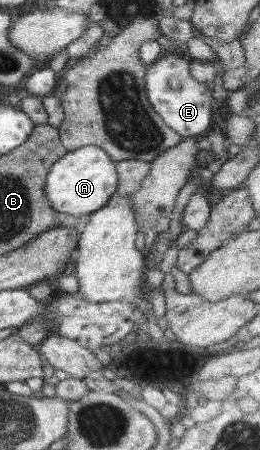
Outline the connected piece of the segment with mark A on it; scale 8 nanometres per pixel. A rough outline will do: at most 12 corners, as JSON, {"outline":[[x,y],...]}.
{"outline":[[96,145],[66,152],[45,196],[76,218],[117,191],[115,162]]}

